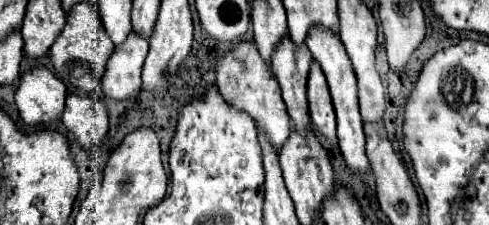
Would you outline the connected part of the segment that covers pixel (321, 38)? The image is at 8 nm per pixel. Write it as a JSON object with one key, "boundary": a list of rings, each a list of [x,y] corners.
{"boundary":[[[314,25],[314,29],[310,29],[308,37],[306,37],[306,45],[312,51],[312,57],[322,65],[326,79],[328,79],[328,87],[332,93],[332,101],[334,101],[334,109],[336,109],[336,119],[338,119],[338,143],[340,143],[340,151],[348,163],[348,167],[354,173],[366,173],[370,171],[370,163],[364,151],[364,129],[362,129],[362,117],[360,117],[360,109],[358,109],[358,87],[356,87],[356,77],[354,77],[354,69],[350,65],[350,57],[340,41],[340,37],[336,37],[334,31],[322,27],[322,25]]]}

